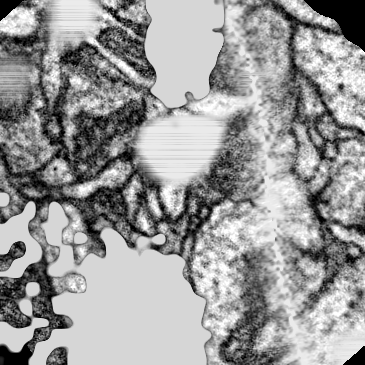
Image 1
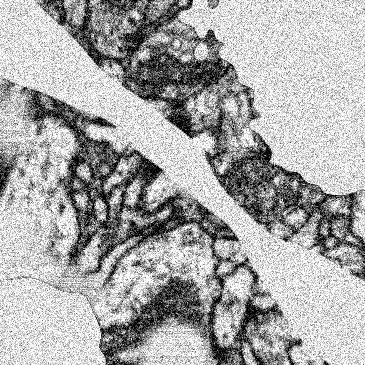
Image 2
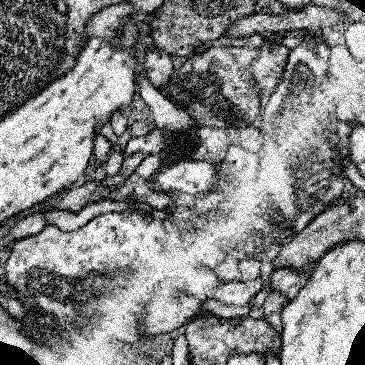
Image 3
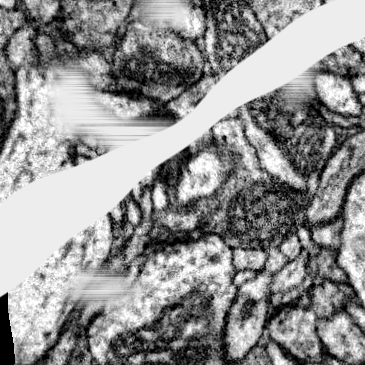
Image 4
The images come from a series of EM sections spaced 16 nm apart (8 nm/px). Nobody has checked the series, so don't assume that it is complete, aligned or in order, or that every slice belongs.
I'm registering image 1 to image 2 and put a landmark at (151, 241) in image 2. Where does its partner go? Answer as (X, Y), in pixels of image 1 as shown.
(200, 236)

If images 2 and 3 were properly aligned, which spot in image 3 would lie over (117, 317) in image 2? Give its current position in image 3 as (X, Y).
(62, 267)

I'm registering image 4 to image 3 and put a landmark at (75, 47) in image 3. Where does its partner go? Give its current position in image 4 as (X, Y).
(8, 90)

